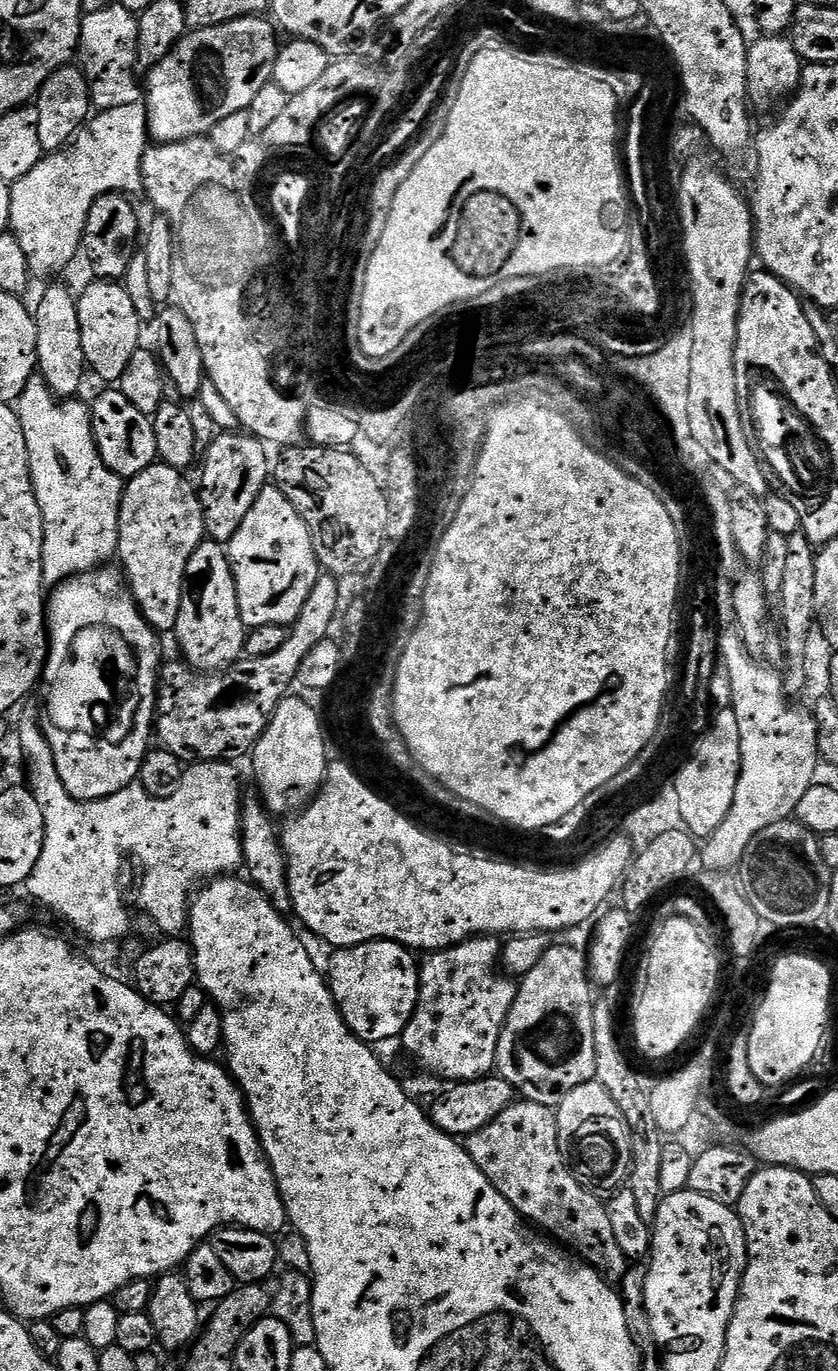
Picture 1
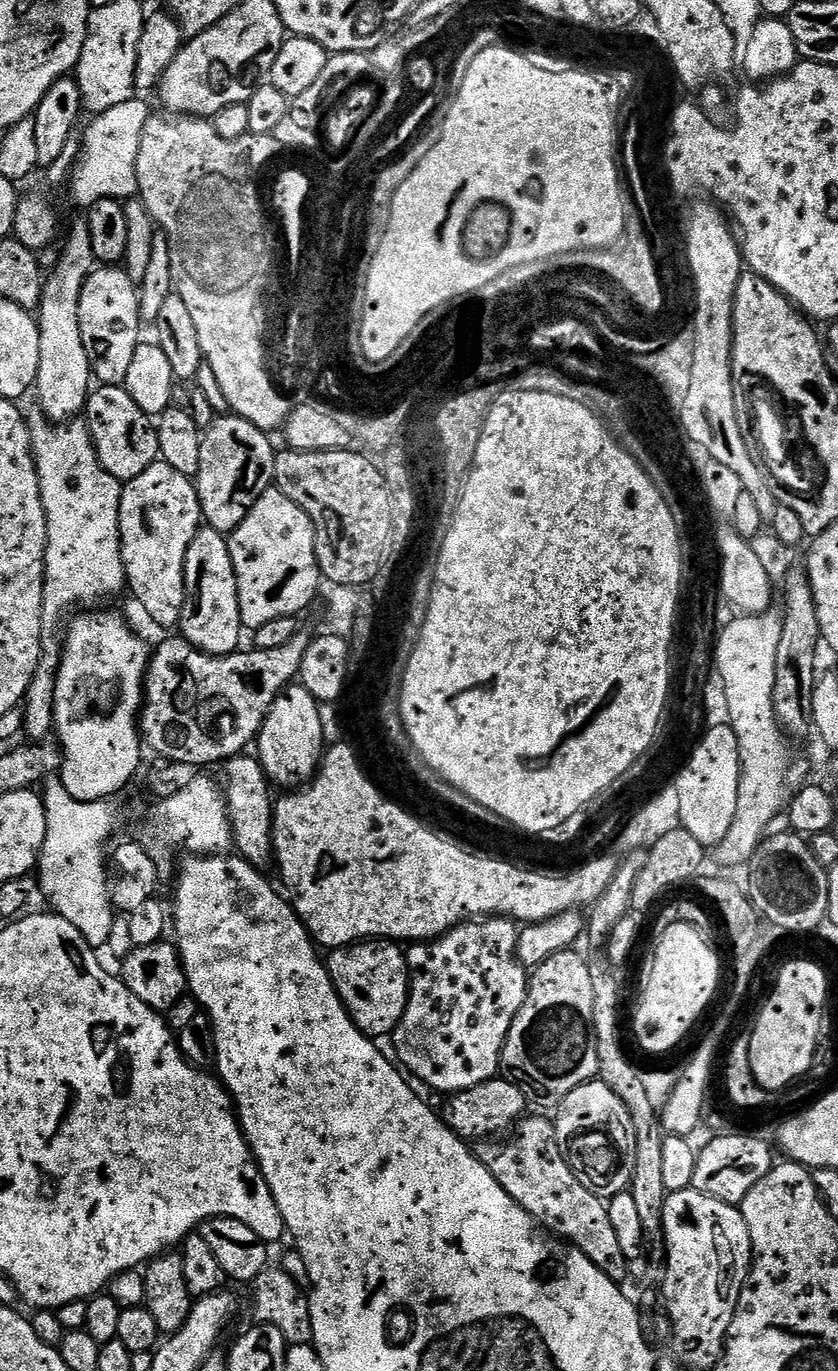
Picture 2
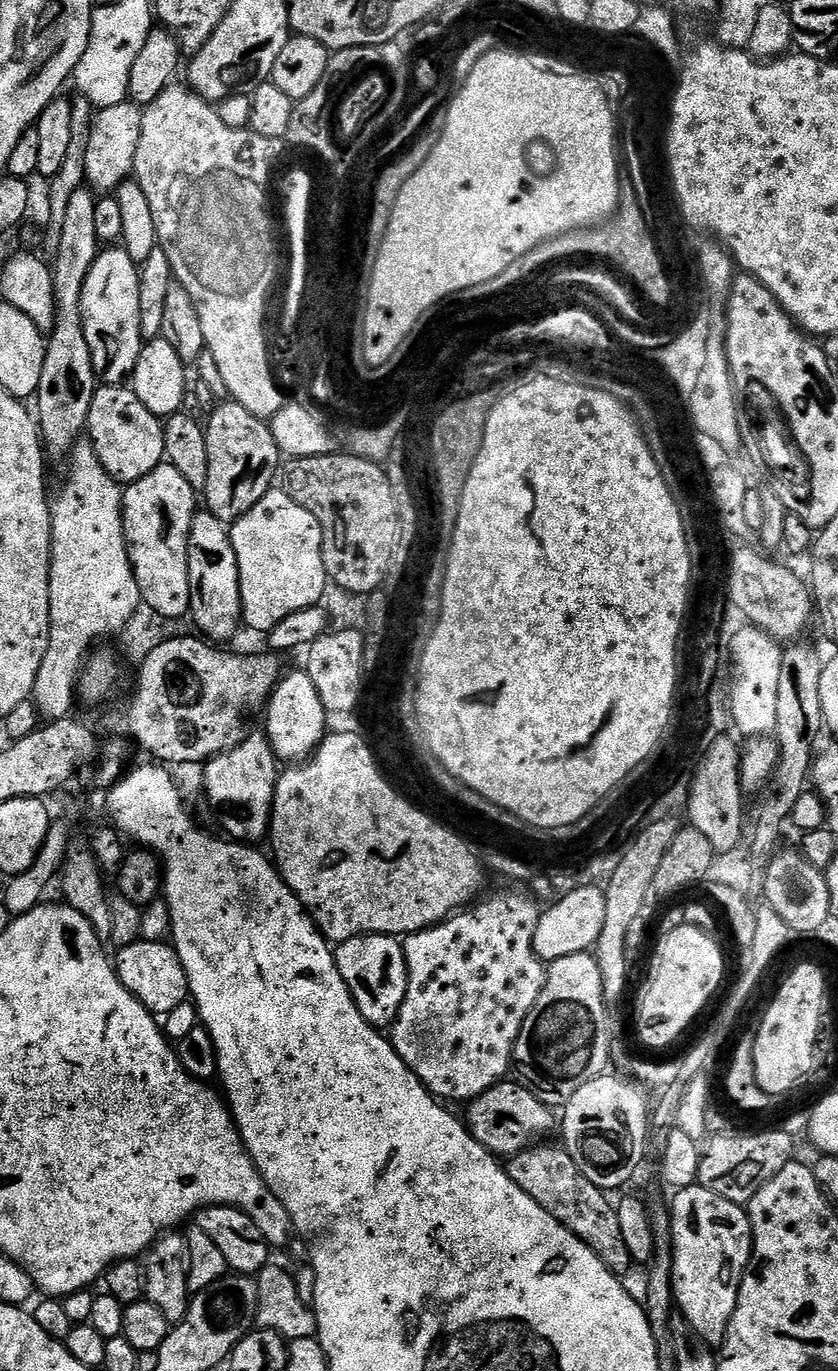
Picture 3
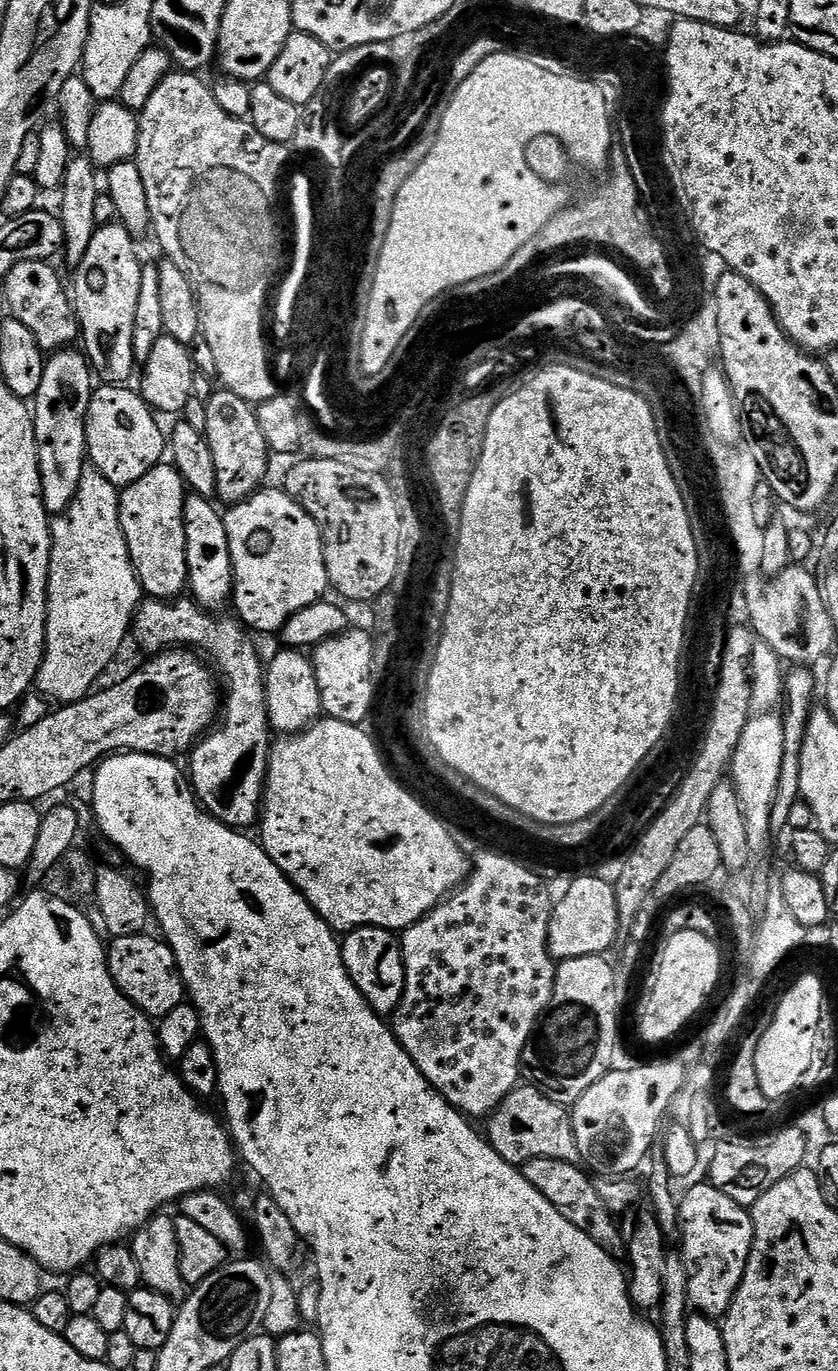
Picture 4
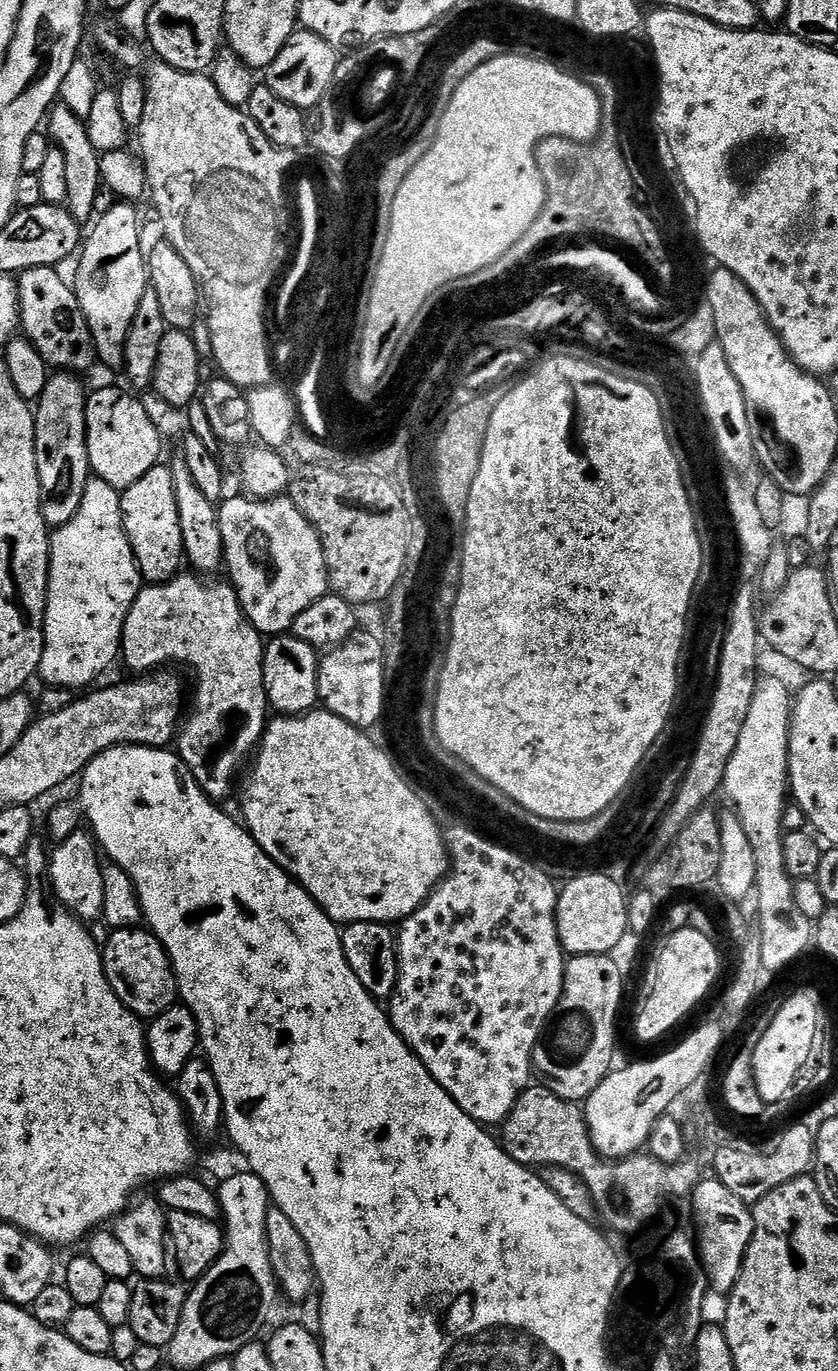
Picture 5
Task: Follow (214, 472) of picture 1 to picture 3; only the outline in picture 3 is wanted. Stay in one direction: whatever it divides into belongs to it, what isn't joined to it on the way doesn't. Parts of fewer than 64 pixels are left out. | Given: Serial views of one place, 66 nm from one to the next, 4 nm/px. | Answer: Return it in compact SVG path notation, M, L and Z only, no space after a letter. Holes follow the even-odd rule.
M226 400L219 403L209 413L204 425L208 474L206 474L206 486L202 489L202 502L208 512L230 526L253 509L273 487L274 478L276 476L277 479L280 470L282 453L278 451L277 443L274 442L271 427L261 417L250 414L236 401Z

